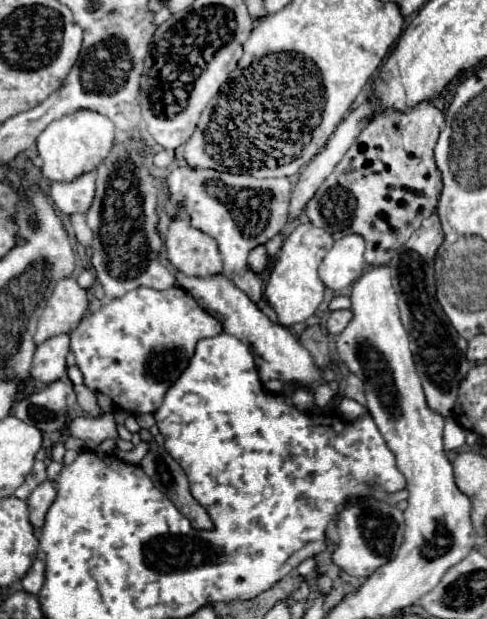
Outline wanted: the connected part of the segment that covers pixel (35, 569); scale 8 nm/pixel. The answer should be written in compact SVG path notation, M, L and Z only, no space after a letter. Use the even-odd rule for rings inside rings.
M36 559L36 561L32 563L32 567L30 567L30 571L26 573L26 577L22 579L22 587L24 587L28 593L38 595L40 589L42 589L42 585L44 585L44 561Z

